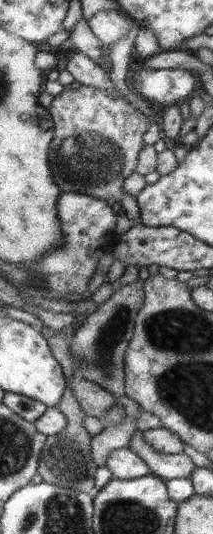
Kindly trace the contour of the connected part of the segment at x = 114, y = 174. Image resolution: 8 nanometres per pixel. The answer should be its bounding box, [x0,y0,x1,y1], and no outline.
[47,86,152,224]

